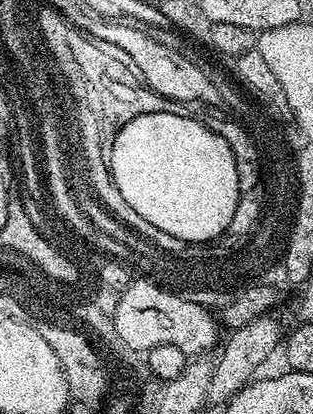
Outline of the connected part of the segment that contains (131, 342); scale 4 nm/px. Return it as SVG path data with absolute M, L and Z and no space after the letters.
M141 278L120 292L119 305L114 315L115 329L131 349L147 353L155 345L175 345L183 349L187 357L201 357L204 351L218 346L219 323L210 308L195 301L187 301L173 291L165 290L160 284L150 282L148 278Z

